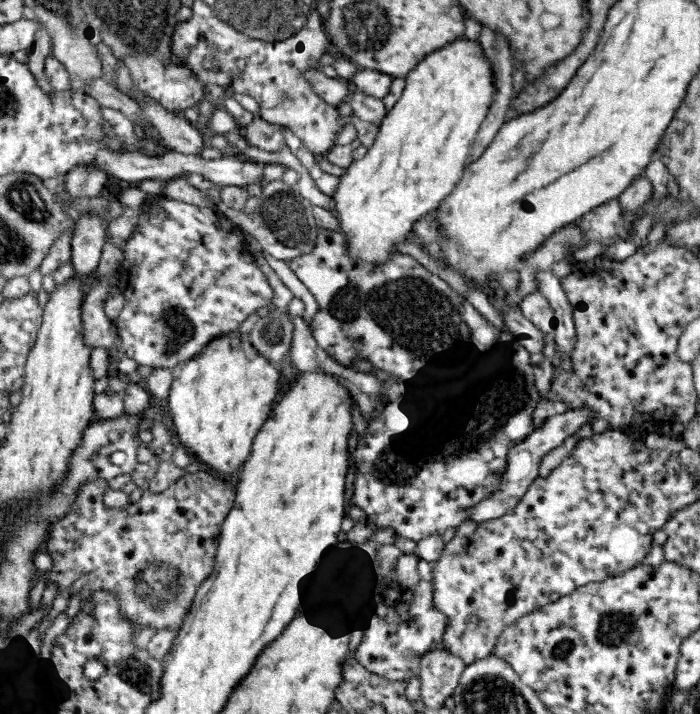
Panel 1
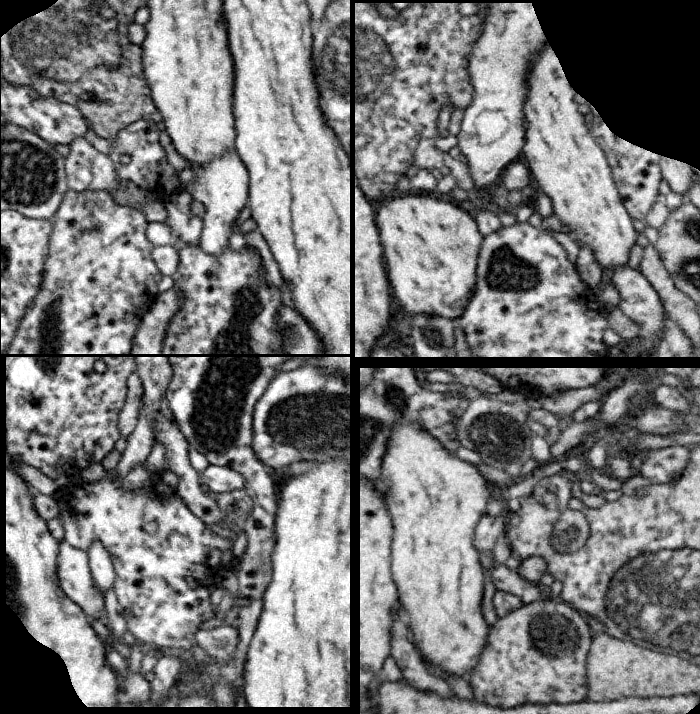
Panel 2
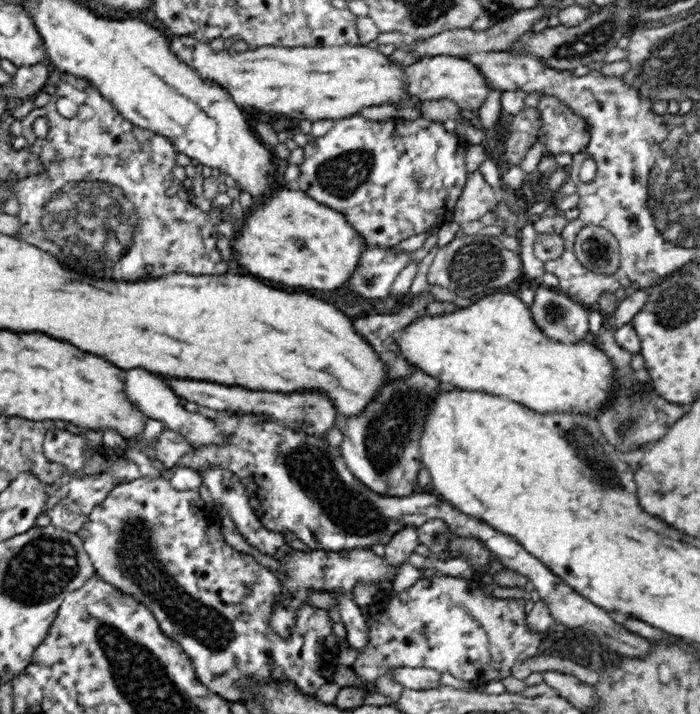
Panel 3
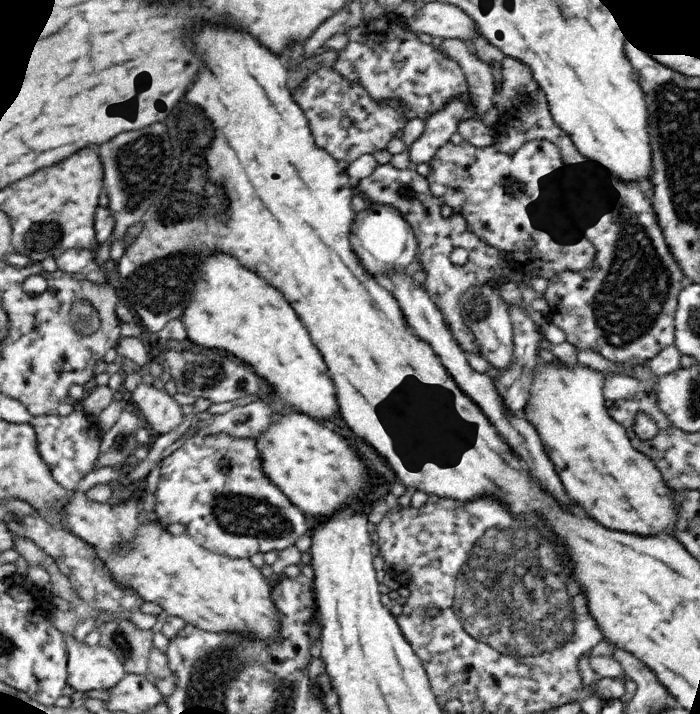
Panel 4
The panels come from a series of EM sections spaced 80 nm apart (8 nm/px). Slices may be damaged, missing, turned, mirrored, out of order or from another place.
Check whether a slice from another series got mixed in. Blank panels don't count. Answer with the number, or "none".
none

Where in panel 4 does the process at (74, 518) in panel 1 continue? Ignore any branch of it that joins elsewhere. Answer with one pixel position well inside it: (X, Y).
(514, 624)

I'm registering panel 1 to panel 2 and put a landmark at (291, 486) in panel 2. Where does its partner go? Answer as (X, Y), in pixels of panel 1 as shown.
(486, 291)

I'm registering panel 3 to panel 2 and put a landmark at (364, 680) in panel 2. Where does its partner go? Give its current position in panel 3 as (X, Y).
(631, 495)

